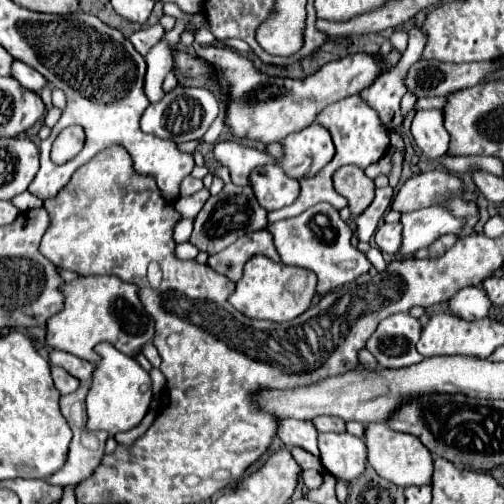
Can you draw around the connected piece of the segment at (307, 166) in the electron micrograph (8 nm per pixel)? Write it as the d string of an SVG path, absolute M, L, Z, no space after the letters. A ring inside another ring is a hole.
M313 123L299 133L289 135L281 141L285 147L285 157L277 161L287 175L295 179L313 177L333 159L333 141L325 127Z

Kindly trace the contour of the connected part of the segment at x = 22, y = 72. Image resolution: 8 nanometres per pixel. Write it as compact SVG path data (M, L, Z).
M21 61L13 63L11 77L15 77L21 83L21 87L27 87L29 91L35 91L35 93L41 93L41 89L47 85L47 79L41 73L37 73L33 67L29 67Z

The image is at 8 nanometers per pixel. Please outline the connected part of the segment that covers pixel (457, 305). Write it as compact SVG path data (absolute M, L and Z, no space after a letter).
M479 287L461 289L457 295L449 299L449 305L451 305L453 315L467 319L467 321L485 319L491 309L491 301L487 299L487 293Z

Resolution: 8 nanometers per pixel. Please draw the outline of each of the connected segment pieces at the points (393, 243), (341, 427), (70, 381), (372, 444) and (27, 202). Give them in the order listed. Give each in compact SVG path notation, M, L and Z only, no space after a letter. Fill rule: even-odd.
M385 223L379 227L375 233L375 243L383 253L395 255L401 247L401 223Z
M323 415L323 417L317 417L313 423L321 433L345 433L345 421L339 417Z
M51 367L51 375L53 375L53 381L55 381L55 387L59 389L61 395L67 395L67 393L73 393L77 387L79 387L79 381L69 375L67 371L63 371L63 367Z
M371 423L367 425L365 443L369 449L369 465L387 481L399 485L399 487L411 487L411 485L429 485L433 475L433 459L427 447L415 439L415 435L399 433L387 427L387 423Z
M23 191L23 193L15 195L13 203L15 203L21 211L31 211L31 209L37 209L37 207L41 207L41 205L43 205L43 201L41 201L39 197L31 195L29 191Z

